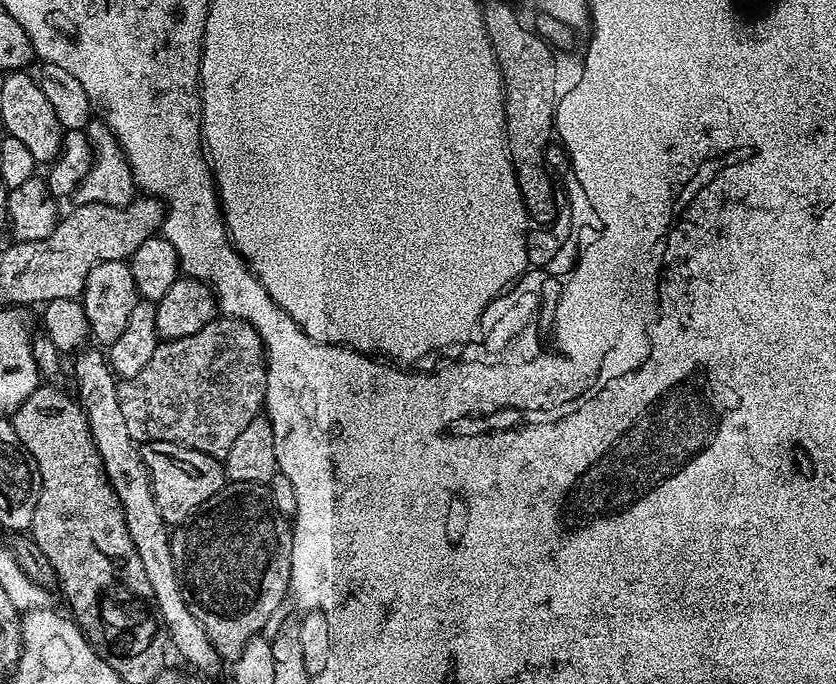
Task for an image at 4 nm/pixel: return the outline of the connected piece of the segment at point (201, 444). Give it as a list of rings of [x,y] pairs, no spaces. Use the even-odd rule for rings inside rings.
[[[232,316],[213,318],[198,334],[157,343],[150,362],[138,374],[127,377],[117,390],[126,430],[137,444],[170,441],[221,457],[263,407],[265,363],[266,349],[256,327]]]

